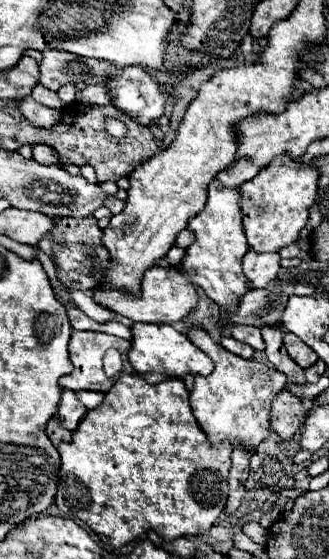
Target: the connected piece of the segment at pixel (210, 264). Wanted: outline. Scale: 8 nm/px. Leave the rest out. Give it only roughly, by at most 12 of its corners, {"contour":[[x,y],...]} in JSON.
{"contour":[[209,183],[181,267],[225,311],[249,291],[239,189]]}

